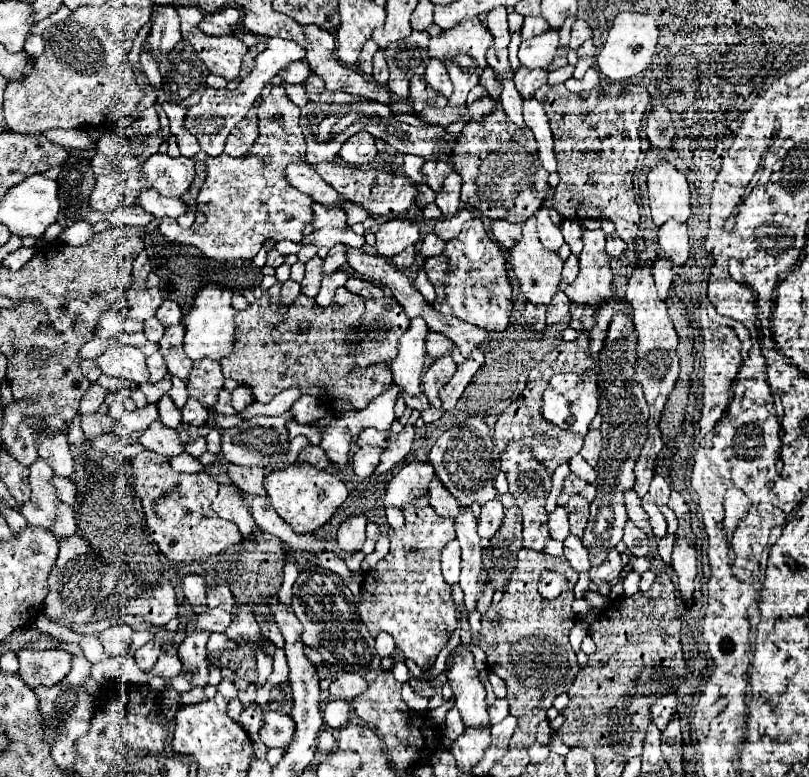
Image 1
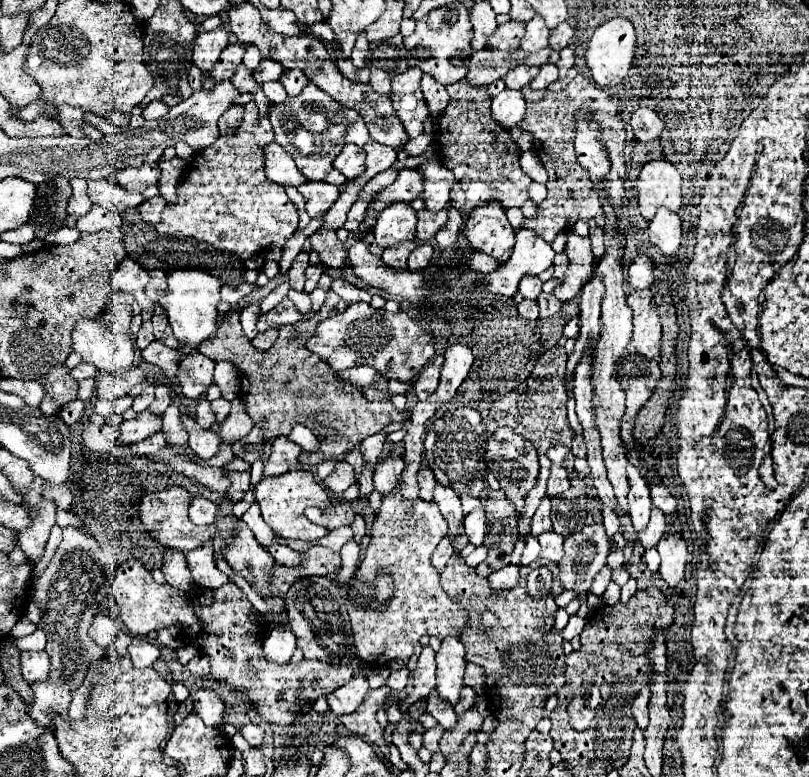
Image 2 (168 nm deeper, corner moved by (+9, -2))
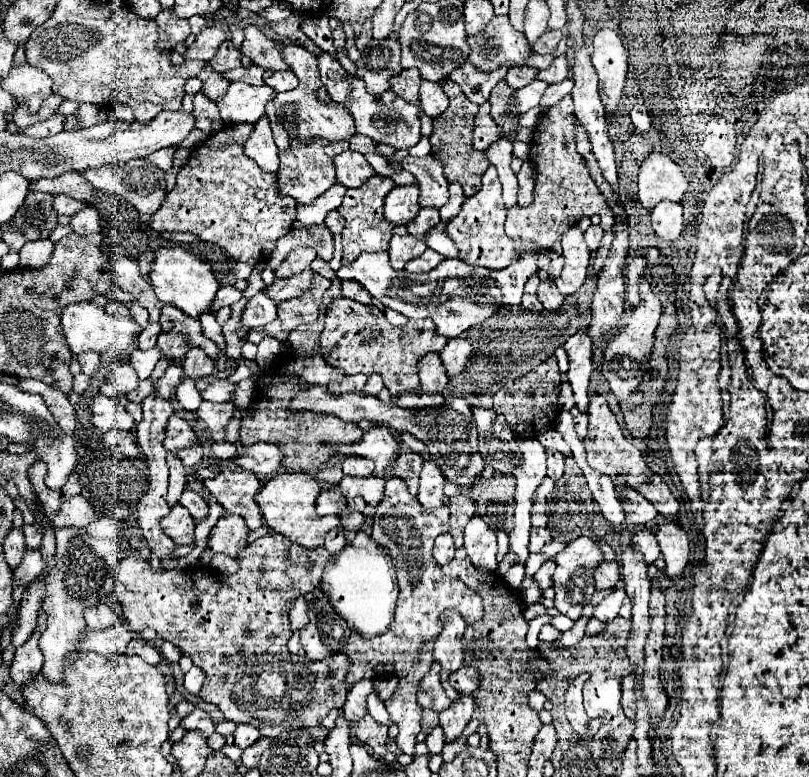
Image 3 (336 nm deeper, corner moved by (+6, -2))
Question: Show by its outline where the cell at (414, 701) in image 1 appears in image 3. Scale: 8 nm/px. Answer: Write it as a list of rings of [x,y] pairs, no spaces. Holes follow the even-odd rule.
[[[462,695],[460,701],[452,701],[452,705],[440,713],[440,727],[444,729],[446,741],[456,739],[462,729],[468,725],[474,711],[474,699],[470,695]]]

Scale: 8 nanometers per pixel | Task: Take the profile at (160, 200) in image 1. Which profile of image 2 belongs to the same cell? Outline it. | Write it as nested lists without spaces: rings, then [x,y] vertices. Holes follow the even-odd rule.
[[[91,181],[89,195],[93,203],[105,205],[111,211],[137,209],[145,201],[141,193],[129,193],[127,189],[121,189],[121,185],[117,185],[115,181]]]

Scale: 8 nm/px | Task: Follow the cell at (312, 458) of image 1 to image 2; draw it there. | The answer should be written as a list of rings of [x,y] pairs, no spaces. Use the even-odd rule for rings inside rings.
[[[283,435],[277,437],[275,443],[273,443],[273,447],[271,447],[271,457],[269,457],[269,461],[265,463],[263,475],[265,475],[265,477],[267,477],[267,475],[283,475],[283,473],[295,469],[297,463],[299,463],[301,453],[303,453],[303,449],[301,449],[297,443],[289,441],[289,439],[283,437]]]

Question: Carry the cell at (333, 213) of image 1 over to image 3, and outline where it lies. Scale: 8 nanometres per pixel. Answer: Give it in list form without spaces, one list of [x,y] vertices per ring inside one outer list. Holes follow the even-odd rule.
[[[290,141],[290,149],[280,151],[278,193],[294,197],[298,203],[312,203],[336,183],[334,157],[346,149],[348,141]]]

